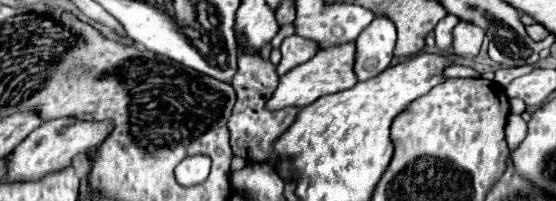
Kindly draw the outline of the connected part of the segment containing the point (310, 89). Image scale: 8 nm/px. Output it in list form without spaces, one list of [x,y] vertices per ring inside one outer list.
[[[344,43],[344,45],[338,45],[338,47],[318,51],[310,61],[294,67],[284,77],[280,77],[280,83],[278,83],[274,95],[266,101],[266,109],[278,111],[282,107],[304,107],[304,105],[314,103],[322,95],[338,93],[338,91],[354,87],[358,83],[358,79],[352,71],[354,51],[356,51],[354,43]]]

